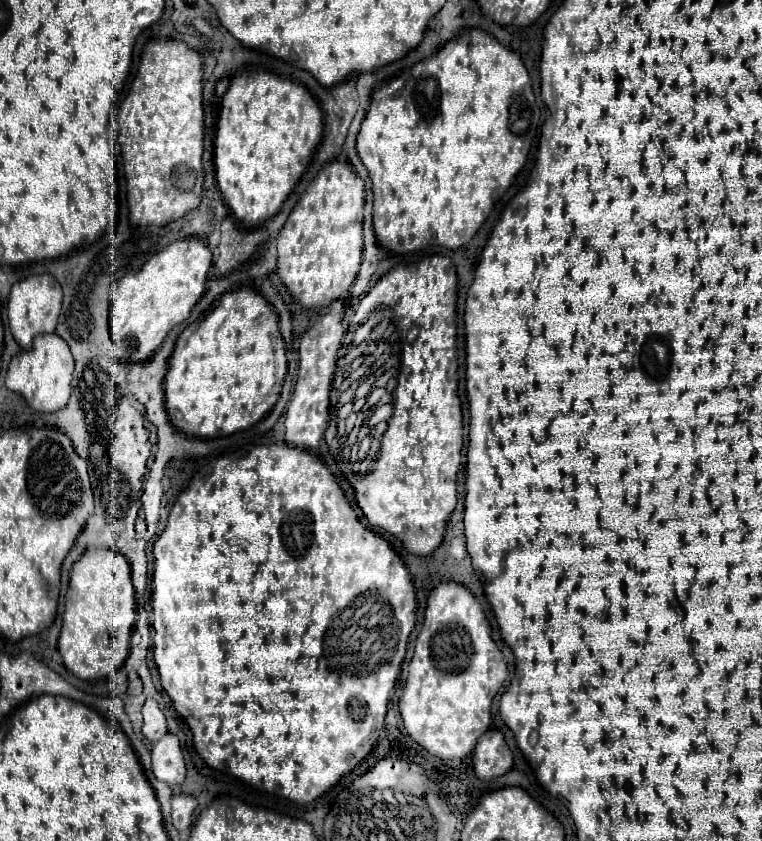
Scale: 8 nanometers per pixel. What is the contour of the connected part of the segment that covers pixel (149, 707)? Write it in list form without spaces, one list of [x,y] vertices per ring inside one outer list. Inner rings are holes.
[[[147,698],[143,704],[143,734],[151,742],[157,742],[163,734],[167,734],[165,714],[159,710],[159,704],[153,698]]]

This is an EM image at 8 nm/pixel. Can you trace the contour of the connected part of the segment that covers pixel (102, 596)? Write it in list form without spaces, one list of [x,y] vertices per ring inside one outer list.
[[[111,548],[85,550],[71,570],[63,626],[57,642],[65,668],[83,680],[111,676],[129,654],[135,616],[135,590],[125,556]]]

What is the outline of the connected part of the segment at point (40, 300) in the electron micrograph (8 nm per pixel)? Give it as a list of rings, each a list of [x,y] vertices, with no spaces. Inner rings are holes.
[[[51,274],[27,276],[27,278],[13,284],[11,294],[9,294],[9,302],[7,302],[7,316],[9,316],[11,332],[21,348],[25,348],[25,350],[31,348],[31,342],[37,334],[55,332],[59,312],[61,312],[61,300],[63,300],[61,284],[57,284],[57,280]]]

